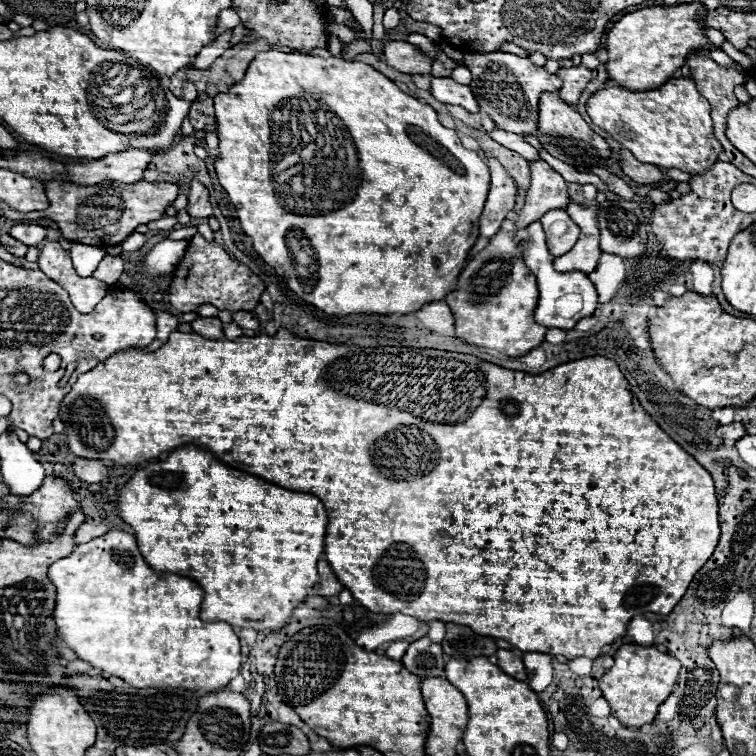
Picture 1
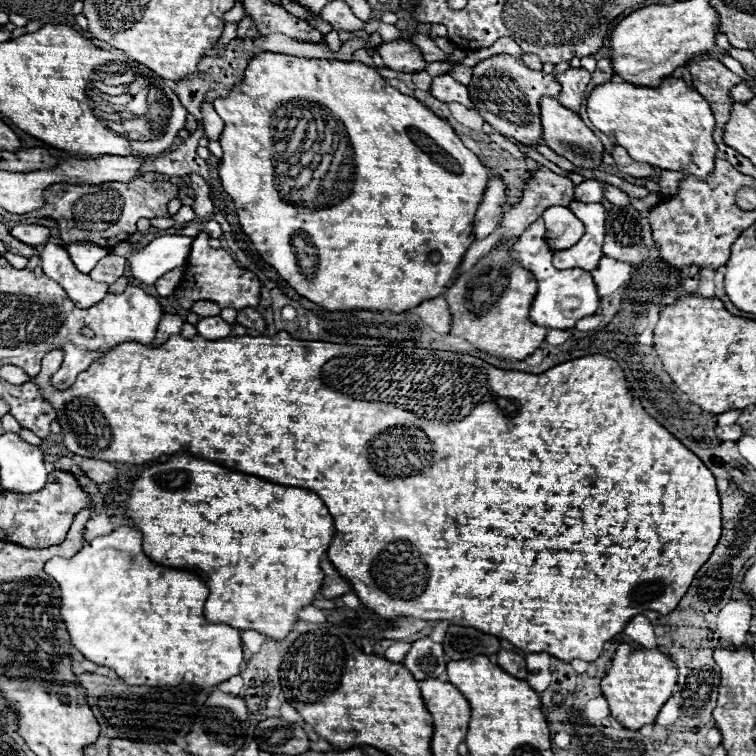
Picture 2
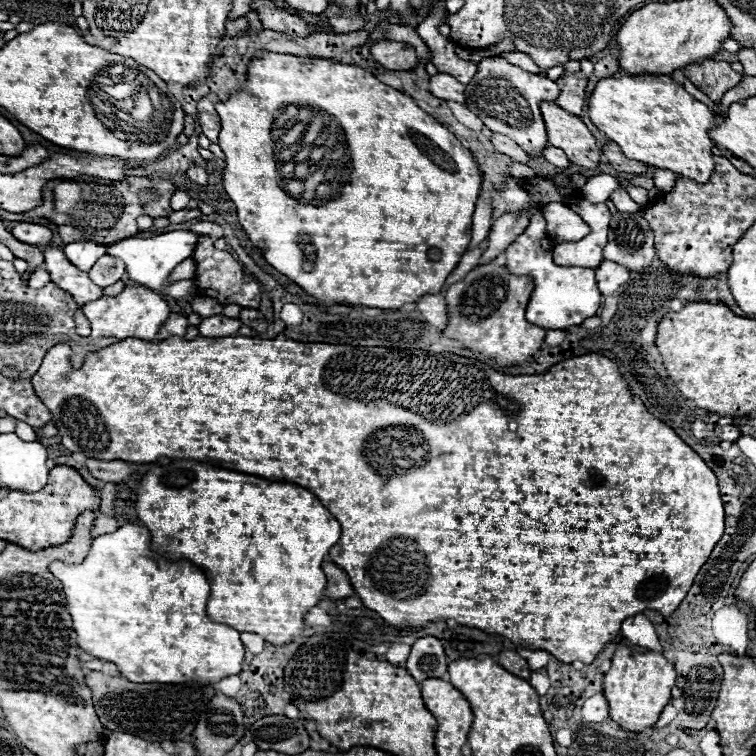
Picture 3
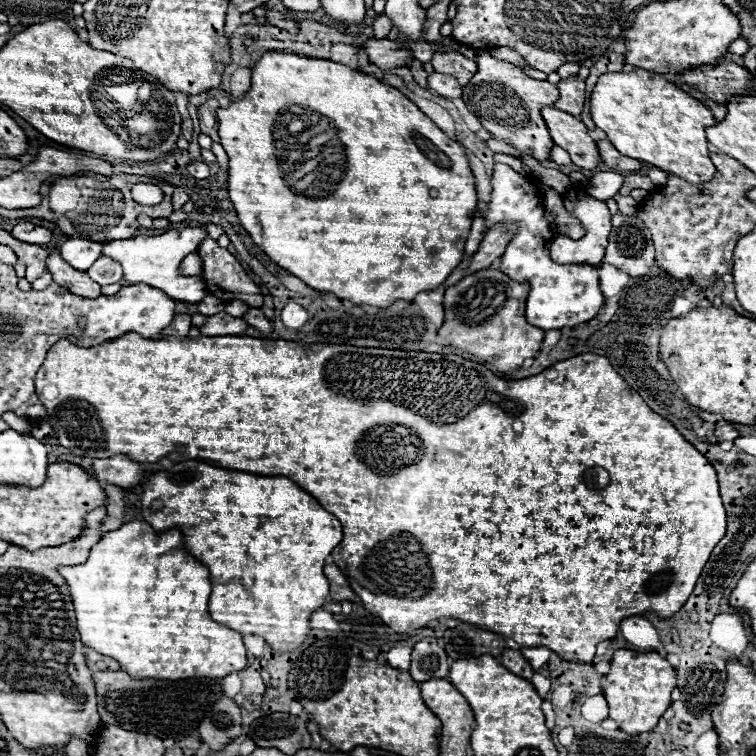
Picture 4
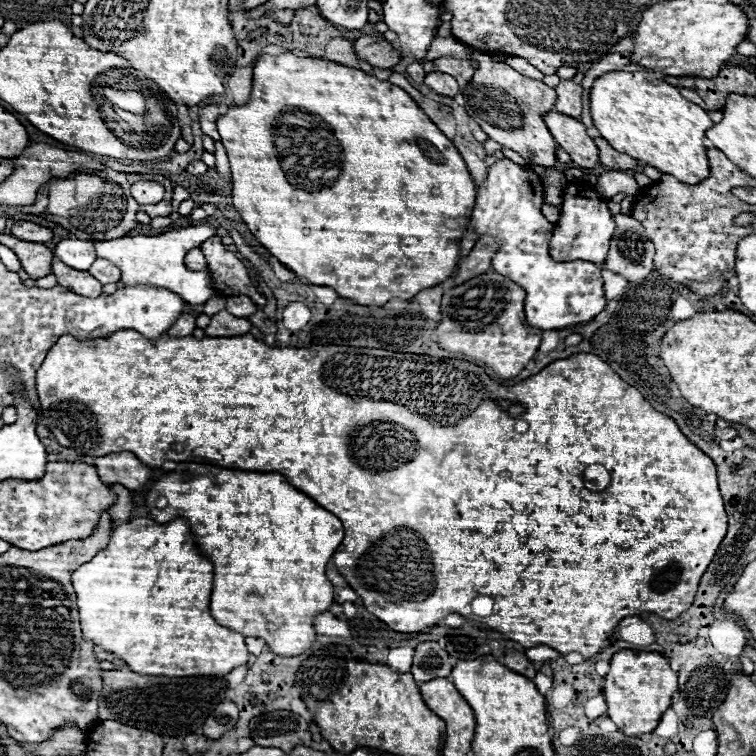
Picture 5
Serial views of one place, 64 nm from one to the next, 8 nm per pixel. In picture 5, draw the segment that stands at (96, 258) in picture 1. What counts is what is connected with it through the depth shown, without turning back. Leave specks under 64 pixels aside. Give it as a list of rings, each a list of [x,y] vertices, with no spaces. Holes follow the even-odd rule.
[[[66,238],[66,240],[58,242],[54,256],[58,256],[58,258],[60,258],[64,264],[68,264],[70,268],[76,268],[76,270],[86,272],[86,270],[94,264],[94,260],[96,260],[94,242],[90,242],[90,240]]]

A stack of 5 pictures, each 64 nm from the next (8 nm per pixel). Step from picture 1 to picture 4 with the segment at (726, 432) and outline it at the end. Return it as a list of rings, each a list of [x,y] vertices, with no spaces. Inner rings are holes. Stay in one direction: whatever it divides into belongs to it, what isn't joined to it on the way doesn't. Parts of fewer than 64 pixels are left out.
[[[724,424],[724,426],[716,428],[716,436],[718,436],[718,440],[736,440],[740,436],[740,432],[732,424]]]

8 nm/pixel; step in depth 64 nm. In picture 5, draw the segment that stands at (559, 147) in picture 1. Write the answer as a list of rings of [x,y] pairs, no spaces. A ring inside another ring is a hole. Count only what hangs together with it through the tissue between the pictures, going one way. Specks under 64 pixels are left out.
[[[550,110],[544,114],[544,122],[558,146],[562,146],[570,154],[572,162],[582,168],[594,168],[598,164],[598,148],[586,134],[586,126],[580,120]]]

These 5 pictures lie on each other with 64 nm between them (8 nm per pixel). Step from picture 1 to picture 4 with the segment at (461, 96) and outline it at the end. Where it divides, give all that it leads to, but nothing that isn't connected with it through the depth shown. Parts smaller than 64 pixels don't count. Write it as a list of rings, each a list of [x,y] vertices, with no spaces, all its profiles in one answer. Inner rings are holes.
[[[438,72],[428,76],[428,88],[432,92],[436,92],[438,96],[444,96],[450,100],[462,96],[462,86],[458,84],[458,80],[452,76],[446,76],[446,74],[438,74]]]

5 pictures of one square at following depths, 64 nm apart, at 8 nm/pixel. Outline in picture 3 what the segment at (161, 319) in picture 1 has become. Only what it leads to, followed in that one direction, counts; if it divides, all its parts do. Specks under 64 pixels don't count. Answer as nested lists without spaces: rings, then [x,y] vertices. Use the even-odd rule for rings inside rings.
[[[170,314],[168,320],[166,320],[166,324],[162,324],[162,328],[158,330],[156,340],[166,340],[168,336],[184,336],[186,326],[188,326],[188,320],[184,316]]]

